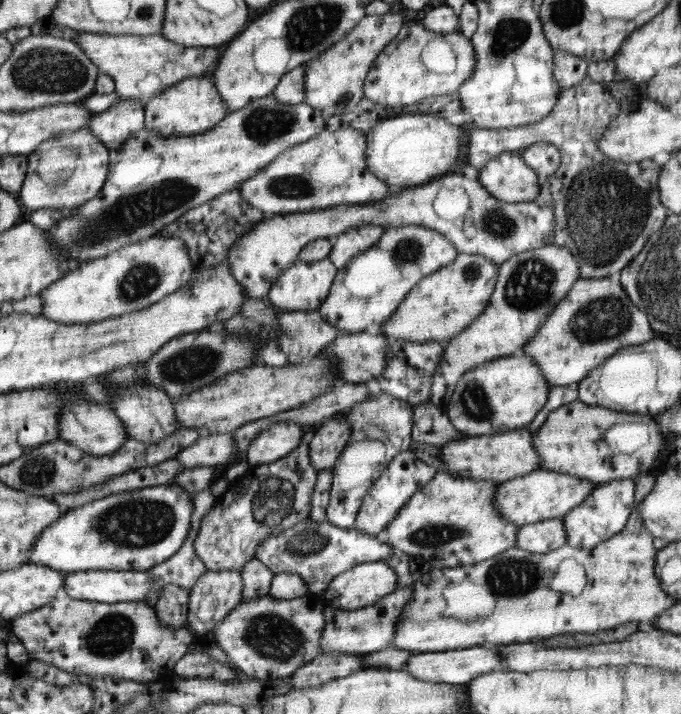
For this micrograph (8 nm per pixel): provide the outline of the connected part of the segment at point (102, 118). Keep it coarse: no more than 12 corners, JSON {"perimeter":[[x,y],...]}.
{"perimeter":[[121,99],[94,112],[89,129],[108,148],[143,130],[144,102]]}

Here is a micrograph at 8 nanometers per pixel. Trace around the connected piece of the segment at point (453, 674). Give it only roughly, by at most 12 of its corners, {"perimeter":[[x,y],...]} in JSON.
{"perimeter":[[498,648],[416,653],[404,670],[428,683],[467,684],[502,670]]}

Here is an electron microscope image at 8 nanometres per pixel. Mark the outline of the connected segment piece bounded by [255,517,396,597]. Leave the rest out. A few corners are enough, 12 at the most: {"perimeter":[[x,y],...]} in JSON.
{"perimeter":[[310,517],[261,542],[273,574],[318,597],[344,571],[384,561],[378,536]]}

